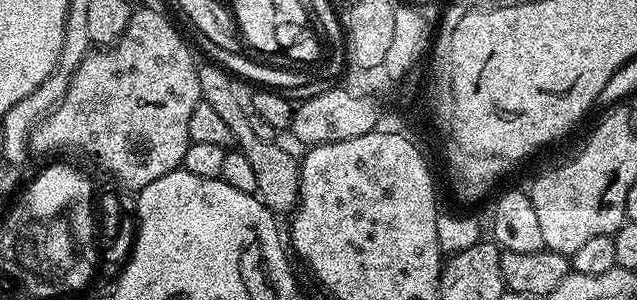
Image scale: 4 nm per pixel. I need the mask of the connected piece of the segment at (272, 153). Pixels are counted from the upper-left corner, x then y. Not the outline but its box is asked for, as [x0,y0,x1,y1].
[197,64,301,216]

